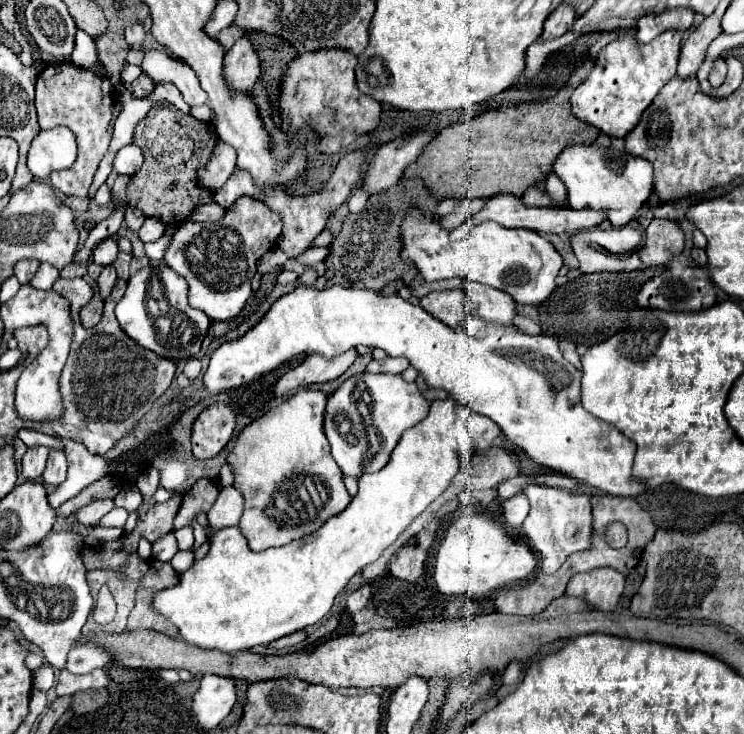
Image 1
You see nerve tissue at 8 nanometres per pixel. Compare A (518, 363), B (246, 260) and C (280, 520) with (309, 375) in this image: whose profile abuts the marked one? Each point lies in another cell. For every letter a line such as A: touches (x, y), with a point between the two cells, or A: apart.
A: touches (324, 357)
B: apart
C: touches (294, 392)

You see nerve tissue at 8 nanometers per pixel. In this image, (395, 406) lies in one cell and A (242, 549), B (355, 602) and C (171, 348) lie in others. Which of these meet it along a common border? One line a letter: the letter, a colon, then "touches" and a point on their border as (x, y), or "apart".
A: touches (397, 442)
B: apart
C: apart

